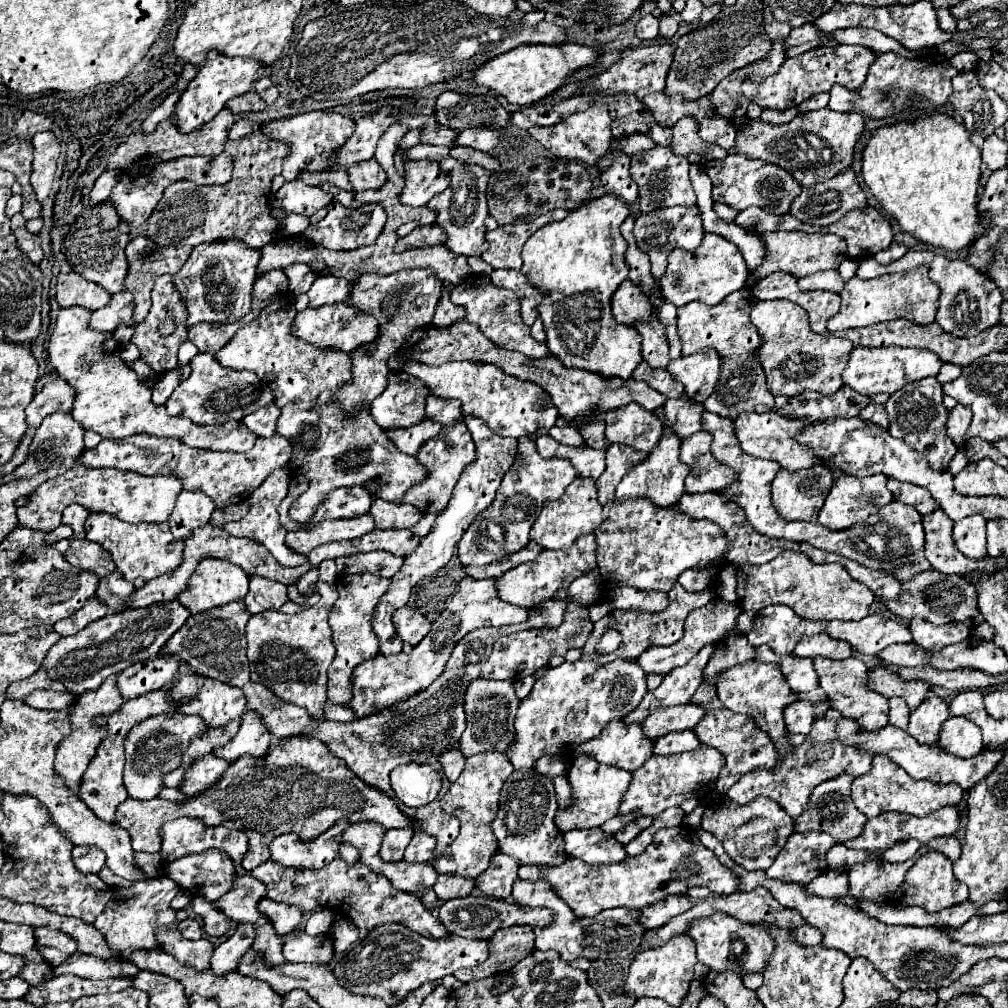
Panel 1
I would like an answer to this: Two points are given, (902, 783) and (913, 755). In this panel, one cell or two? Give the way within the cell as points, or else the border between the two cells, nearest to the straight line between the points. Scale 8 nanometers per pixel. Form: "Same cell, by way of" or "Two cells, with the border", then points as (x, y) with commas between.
Two cells, with the border (873, 757), (887, 756), (916, 780), (933, 780), (942, 784), (956, 783), (966, 792)

